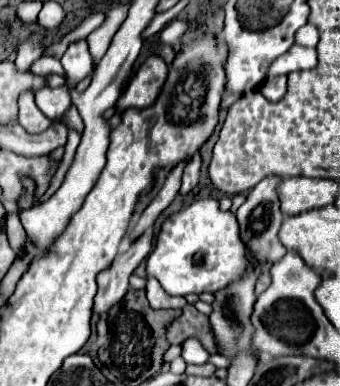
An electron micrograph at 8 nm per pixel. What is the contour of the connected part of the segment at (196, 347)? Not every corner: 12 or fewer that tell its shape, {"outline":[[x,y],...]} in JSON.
{"outline":[[198,338],[182,342],[182,358],[186,364],[204,364],[210,354]]}

